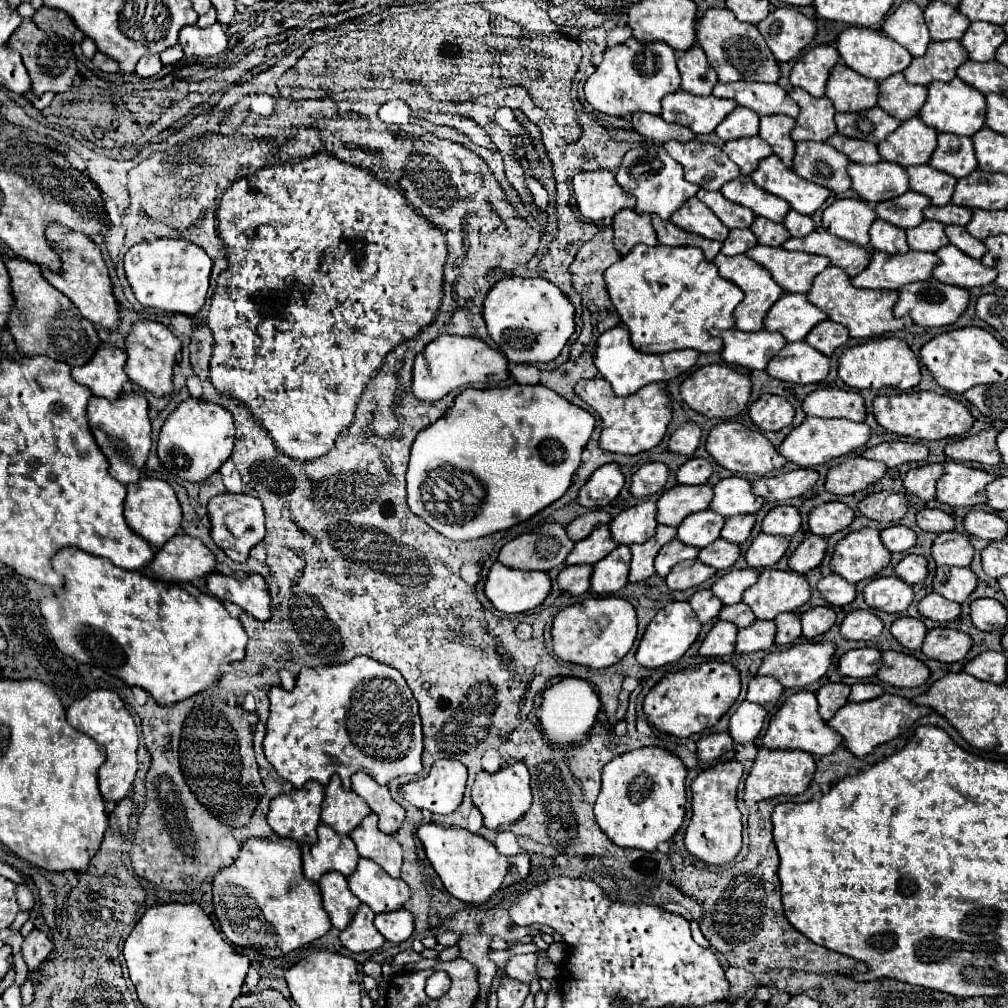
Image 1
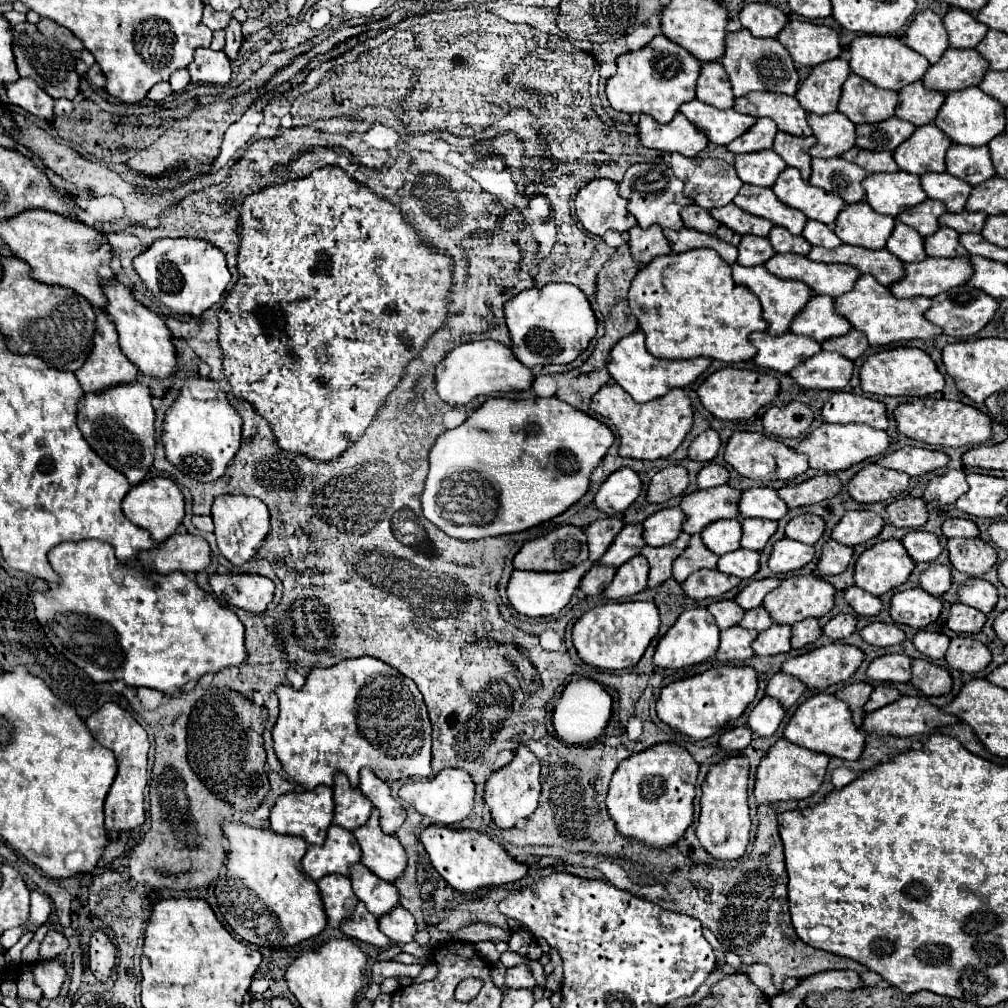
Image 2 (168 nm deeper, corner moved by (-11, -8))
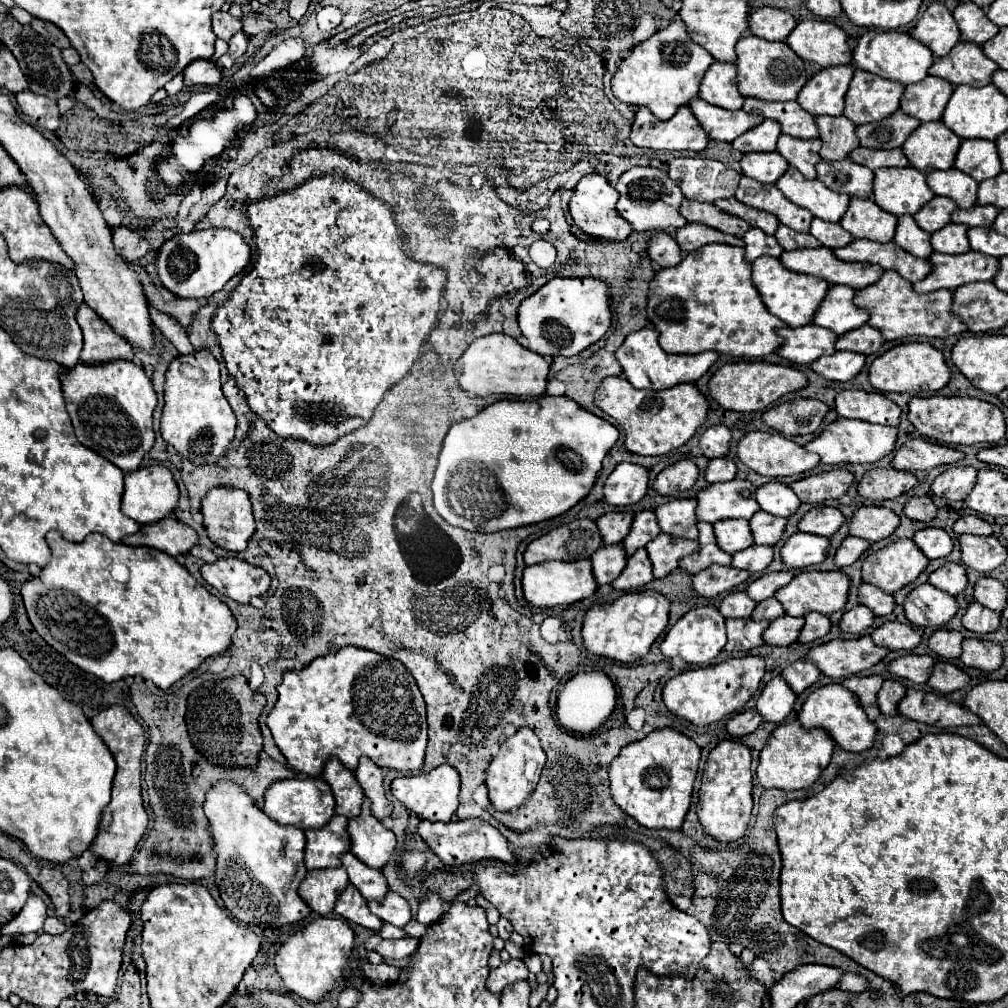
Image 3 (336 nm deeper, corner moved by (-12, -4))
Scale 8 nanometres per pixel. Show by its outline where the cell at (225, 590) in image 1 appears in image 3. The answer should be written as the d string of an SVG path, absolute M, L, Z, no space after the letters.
M219 558L213 564L203 564L201 576L207 584L239 604L249 604L251 598L263 596L271 588L269 574L241 558Z

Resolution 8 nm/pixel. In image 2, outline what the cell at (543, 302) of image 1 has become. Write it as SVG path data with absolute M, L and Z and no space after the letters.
M544 284L542 288L530 288L520 292L516 298L504 304L506 314L506 326L510 330L510 338L514 344L516 358L528 366L546 366L546 364L568 364L578 358L580 352L584 352L590 344L590 340L596 336L596 316L594 310L582 290L572 284Z

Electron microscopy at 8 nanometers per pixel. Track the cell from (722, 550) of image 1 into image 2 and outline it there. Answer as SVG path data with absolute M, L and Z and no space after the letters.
M738 548L734 552L728 552L720 556L718 570L726 572L730 576L738 576L742 580L752 578L760 568L760 552L752 552L746 548Z

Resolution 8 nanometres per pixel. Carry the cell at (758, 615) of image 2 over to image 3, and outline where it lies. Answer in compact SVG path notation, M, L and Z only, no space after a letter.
M769 598L769 600L763 600L763 602L759 602L755 606L751 618L753 620L775 620L775 618L779 618L783 614L785 614L783 606L775 598Z

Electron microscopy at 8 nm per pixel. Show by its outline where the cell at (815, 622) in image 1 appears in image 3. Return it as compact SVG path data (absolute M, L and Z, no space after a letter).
M855 606L853 610L845 612L841 622L839 622L839 628L847 634L859 634L863 632L865 628L869 628L873 624L873 614L871 610L867 610L867 606Z

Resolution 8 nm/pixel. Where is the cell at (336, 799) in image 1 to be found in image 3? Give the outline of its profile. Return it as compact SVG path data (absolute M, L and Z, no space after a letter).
M331 758L331 762L327 762L327 766L323 768L321 774L323 780L327 780L327 784L333 790L335 796L335 814L345 816L349 820L357 818L361 814L361 804L363 804L363 790L357 784L357 778L351 770L347 770L337 758Z

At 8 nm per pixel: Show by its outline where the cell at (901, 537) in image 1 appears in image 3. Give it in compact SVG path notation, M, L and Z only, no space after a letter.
M923 528L919 532L915 532L913 542L917 544L917 548L929 558L943 558L953 550L953 540L951 536L941 530L941 528Z

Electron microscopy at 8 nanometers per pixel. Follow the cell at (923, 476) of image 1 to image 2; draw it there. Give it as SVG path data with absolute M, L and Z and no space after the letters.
M946 470L942 476L934 476L928 482L928 488L924 492L924 500L940 502L940 504L952 504L962 494L966 494L968 482L964 470Z

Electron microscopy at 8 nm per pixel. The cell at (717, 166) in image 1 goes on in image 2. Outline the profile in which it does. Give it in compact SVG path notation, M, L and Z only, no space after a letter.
M672 154L670 168L676 178L684 182L684 194L694 200L694 204L702 206L704 210L726 206L734 200L738 190L742 188L742 180L738 178L734 166L718 160L718 158L686 158L682 154Z

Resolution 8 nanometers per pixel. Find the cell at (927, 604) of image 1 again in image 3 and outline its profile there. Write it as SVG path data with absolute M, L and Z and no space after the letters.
M971 602L961 622L963 622L963 628L977 634L985 634L985 632L995 632L999 628L999 618L1001 618L1001 612L983 608L979 602Z

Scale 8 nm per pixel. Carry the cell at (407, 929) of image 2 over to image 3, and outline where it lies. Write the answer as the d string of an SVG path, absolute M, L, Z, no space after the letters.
M391 890L387 892L387 898L383 902L369 902L369 910L383 922L389 922L399 928L407 926L407 922L411 920L409 904L403 898L399 898L399 894L395 894Z

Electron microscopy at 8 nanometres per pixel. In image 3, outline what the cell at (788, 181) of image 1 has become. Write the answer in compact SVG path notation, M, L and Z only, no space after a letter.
M789 166L787 172L775 184L787 200L807 208L813 216L827 222L839 222L849 206L849 196L839 194L823 186L819 180L807 180L797 168Z

